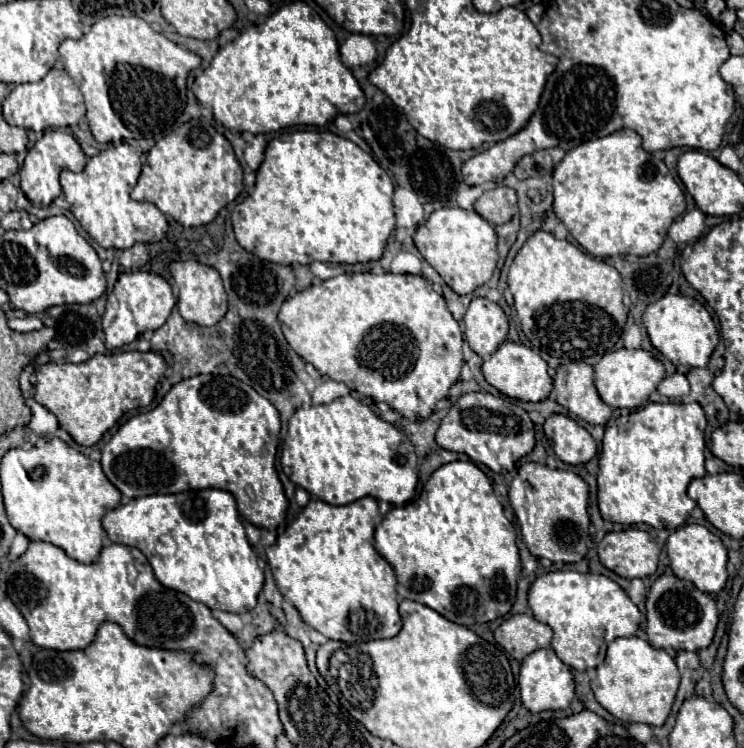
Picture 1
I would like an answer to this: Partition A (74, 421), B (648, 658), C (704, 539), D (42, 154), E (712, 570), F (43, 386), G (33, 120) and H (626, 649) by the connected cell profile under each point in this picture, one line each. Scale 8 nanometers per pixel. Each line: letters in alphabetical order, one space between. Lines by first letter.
A F
B H
C E
D
G

